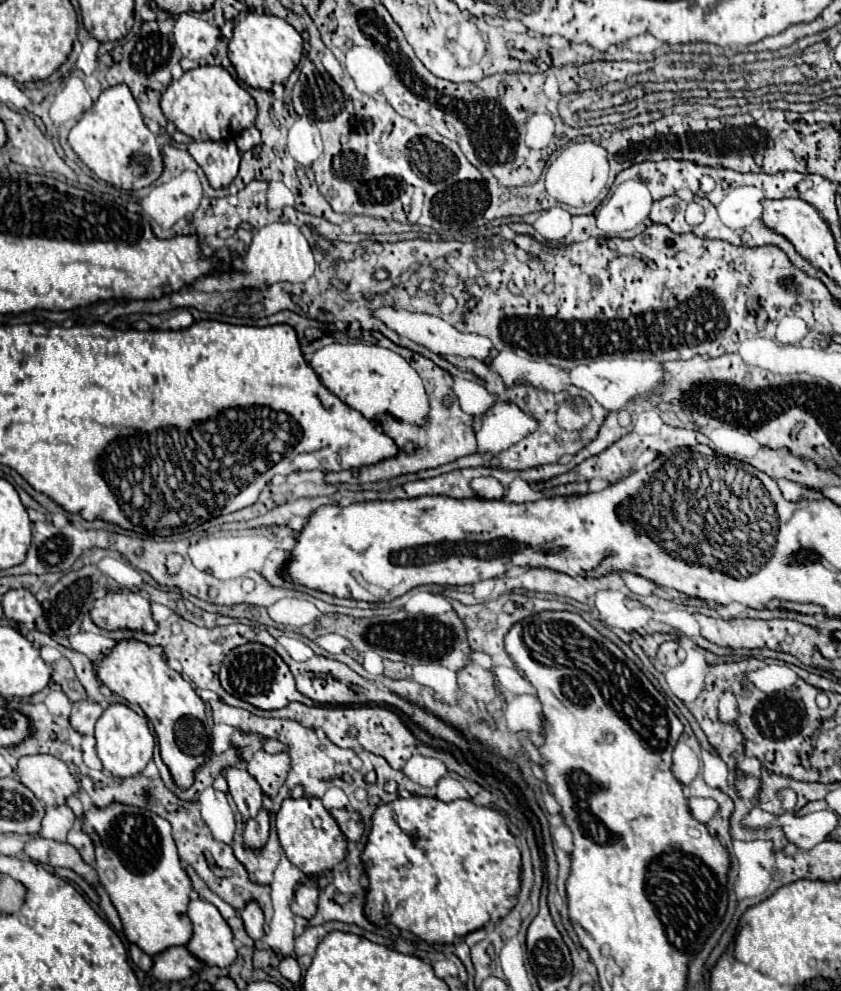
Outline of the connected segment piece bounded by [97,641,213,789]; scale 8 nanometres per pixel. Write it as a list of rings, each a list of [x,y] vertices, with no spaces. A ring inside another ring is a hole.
[[[121,641],[121,643],[117,643],[113,647],[113,651],[97,665],[97,677],[113,693],[117,693],[125,701],[135,703],[135,705],[139,705],[143,709],[145,717],[155,727],[155,733],[157,733],[157,739],[159,739],[161,759],[169,767],[169,773],[171,773],[175,785],[179,789],[189,789],[193,785],[193,781],[195,781],[195,771],[211,757],[211,743],[213,743],[213,735],[211,735],[213,721],[207,717],[205,703],[195,693],[193,685],[187,679],[183,679],[177,671],[169,669],[169,665],[165,663],[161,647],[149,647],[149,645],[139,643],[139,641]]]

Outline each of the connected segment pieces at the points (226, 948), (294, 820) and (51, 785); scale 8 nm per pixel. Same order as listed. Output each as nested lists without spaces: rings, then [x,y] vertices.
[[[195,899],[189,901],[187,915],[193,923],[193,937],[187,943],[187,951],[191,951],[191,955],[205,967],[231,965],[237,957],[237,949],[231,927],[217,907],[205,899]]]
[[[285,799],[281,809],[277,811],[277,835],[281,847],[285,849],[287,859],[299,867],[305,875],[319,875],[323,871],[333,869],[345,859],[347,853],[347,837],[341,833],[339,825],[331,817],[331,813],[323,807],[321,799]]]
[[[25,755],[17,761],[15,773],[19,775],[19,781],[33,791],[33,795],[43,801],[45,805],[63,805],[65,797],[79,791],[77,779],[69,773],[67,765],[61,759],[55,759],[53,755]]]

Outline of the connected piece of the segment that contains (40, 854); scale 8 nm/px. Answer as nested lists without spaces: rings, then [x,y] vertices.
[[[33,837],[25,843],[23,849],[33,861],[41,863],[41,865],[51,865],[55,867],[69,867],[75,873],[79,873],[89,885],[99,885],[97,881],[97,873],[93,867],[89,867],[81,855],[77,853],[75,847],[71,847],[69,843],[61,843],[61,841],[53,841],[53,839],[43,839],[43,837]]]

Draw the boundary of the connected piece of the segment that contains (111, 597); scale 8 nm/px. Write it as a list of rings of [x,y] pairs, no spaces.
[[[125,591],[125,593],[107,593],[97,599],[91,609],[91,619],[97,627],[107,631],[131,629],[155,633],[157,623],[151,617],[149,599],[141,593]]]

